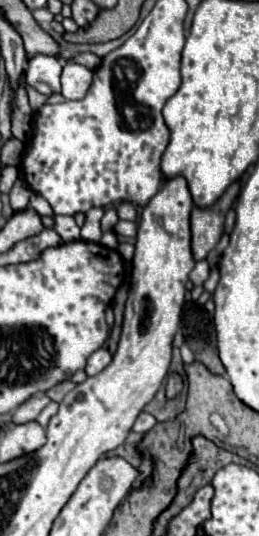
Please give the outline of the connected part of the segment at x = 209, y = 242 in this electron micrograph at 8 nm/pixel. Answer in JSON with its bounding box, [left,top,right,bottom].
[192,180,240,260]

